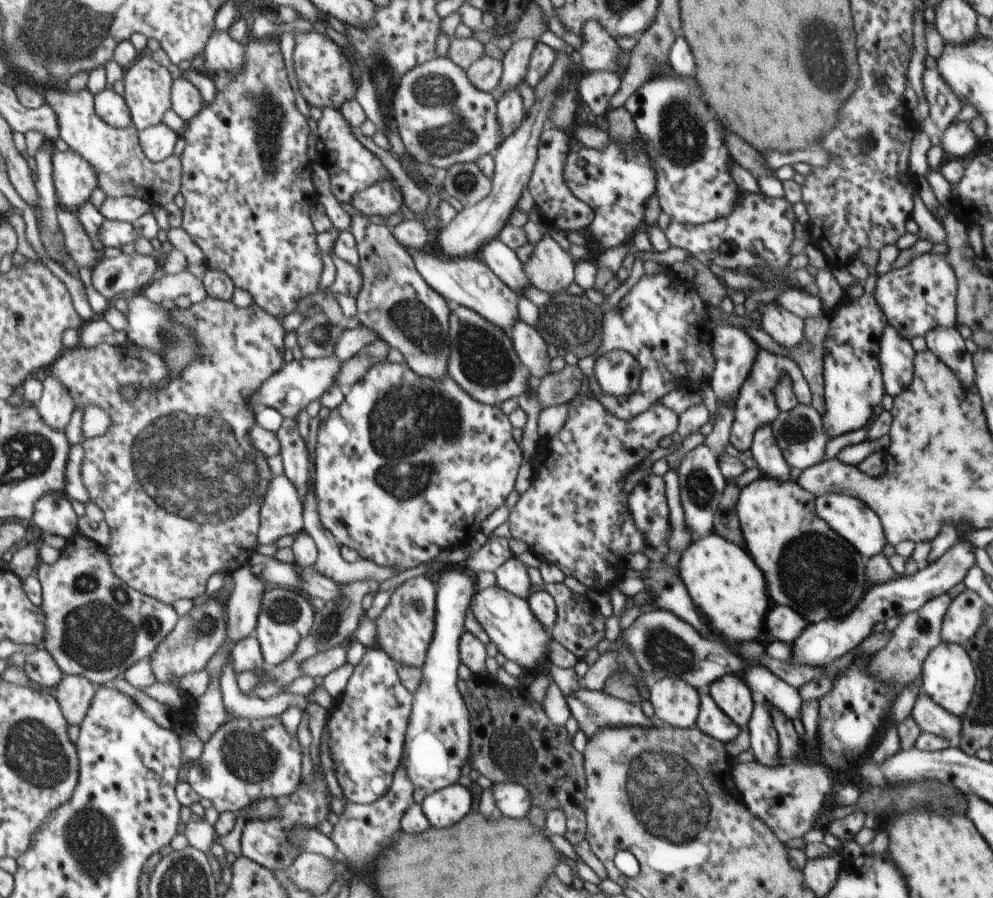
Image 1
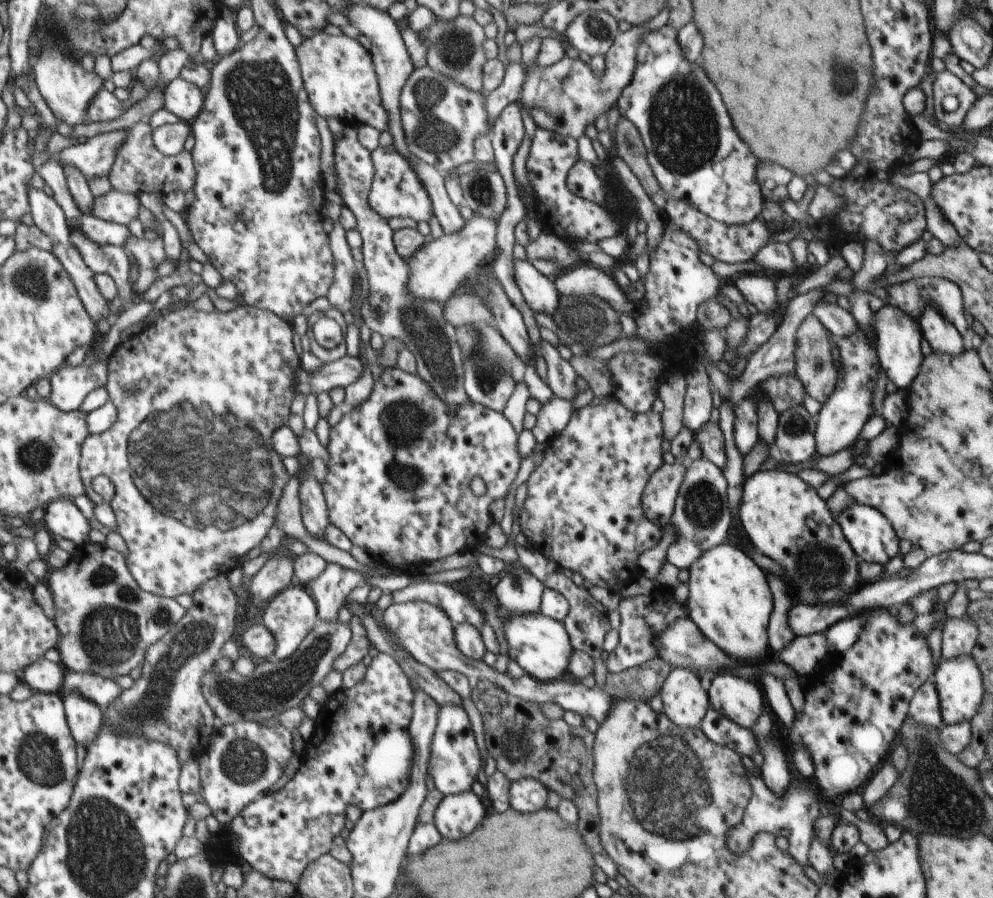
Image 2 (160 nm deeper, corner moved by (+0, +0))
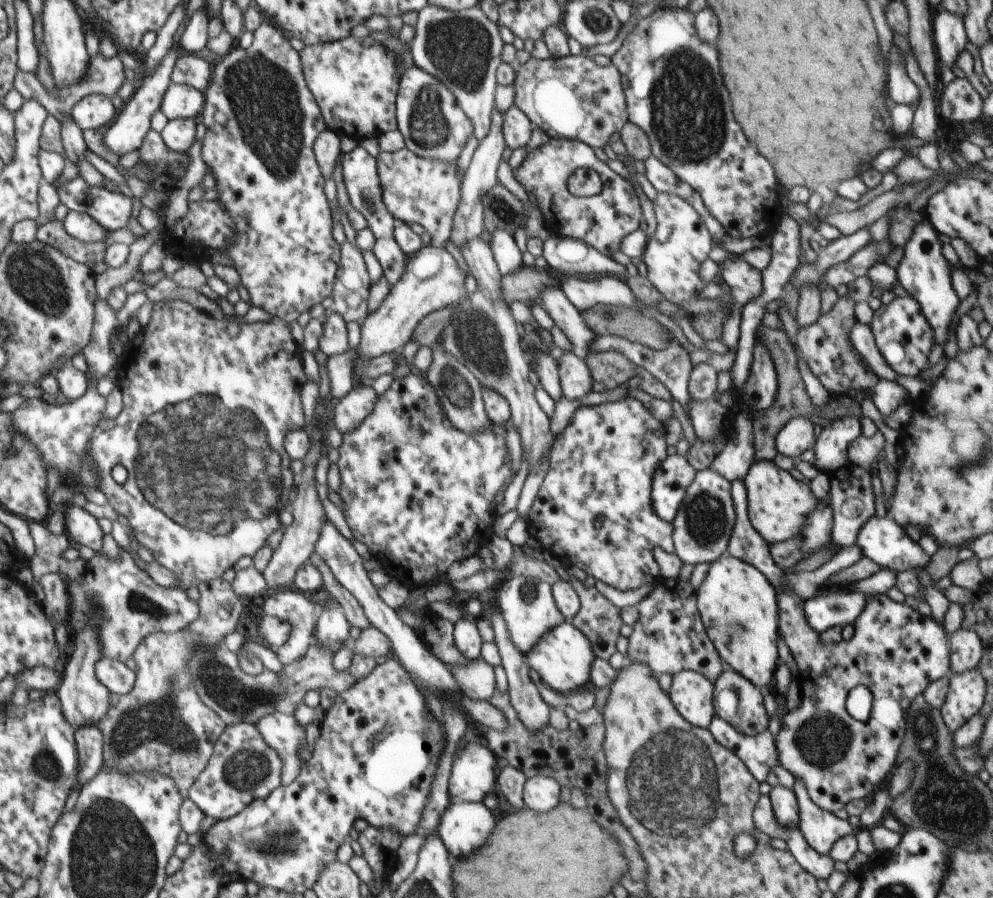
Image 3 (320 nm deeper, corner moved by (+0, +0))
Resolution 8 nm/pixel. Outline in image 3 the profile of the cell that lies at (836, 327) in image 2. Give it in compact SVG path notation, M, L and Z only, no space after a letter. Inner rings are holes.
M856 322L850 330L850 342L864 358L869 368L877 375L878 379L896 380L896 372L884 362L884 358L875 344L872 330L868 325Z

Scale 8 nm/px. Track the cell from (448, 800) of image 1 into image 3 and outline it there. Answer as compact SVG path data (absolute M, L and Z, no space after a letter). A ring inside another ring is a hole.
M452 801L440 818L437 836L452 856L470 856L486 844L496 826L494 819L482 802Z

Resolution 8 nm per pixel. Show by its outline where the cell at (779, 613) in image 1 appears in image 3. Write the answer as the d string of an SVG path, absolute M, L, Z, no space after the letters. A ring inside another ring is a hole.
M823 589L819 595L804 601L804 618L808 626L818 633L836 626L856 622L872 594L858 590L828 592Z

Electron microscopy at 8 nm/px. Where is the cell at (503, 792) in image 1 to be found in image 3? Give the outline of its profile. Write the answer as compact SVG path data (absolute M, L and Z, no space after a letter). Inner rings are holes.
M528 778L524 784L523 802L534 812L549 812L560 804L560 789L561 785L554 778Z

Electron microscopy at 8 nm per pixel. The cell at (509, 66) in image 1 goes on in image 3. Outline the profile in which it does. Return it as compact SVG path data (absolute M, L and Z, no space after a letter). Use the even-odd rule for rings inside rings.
M494 106L490 132L479 142L479 146L470 161L470 166L468 166L466 173L463 174L462 188L460 188L460 202L458 202L458 208L456 208L456 214L454 214L454 225L451 231L451 240L459 249L462 246L466 246L468 240L472 240L476 236L481 237L484 232L484 206L482 206L482 198L488 194L490 188L494 188L496 184L500 183L497 178L497 170L506 148L502 124L503 115Z

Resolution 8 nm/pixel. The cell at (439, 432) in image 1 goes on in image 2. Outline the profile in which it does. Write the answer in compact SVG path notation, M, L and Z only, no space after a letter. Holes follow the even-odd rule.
M398 366L386 367L380 380L373 383L373 389L368 400L362 406L343 414L340 422L330 429L330 441L326 447L330 453L330 458L326 463L328 472L324 482L321 484L321 489L327 502L330 522L344 532L352 541L352 544L366 549L366 552L371 556L382 558L388 566L400 566L400 562L404 562L404 564L434 563L456 553L468 557L480 545L487 542L487 530L494 522L488 506L494 500L504 498L508 494L512 482L517 477L521 467L520 456L518 456L517 450L518 435L512 423L504 416L503 412L499 413L491 408L472 402L460 406L444 404L432 390L432 387L420 378L418 374L404 372ZM473 478L482 478L482 488L487 492L482 494L473 493L470 488L470 482Z

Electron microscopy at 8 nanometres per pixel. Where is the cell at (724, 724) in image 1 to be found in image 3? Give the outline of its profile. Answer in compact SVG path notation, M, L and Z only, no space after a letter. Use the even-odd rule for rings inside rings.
M715 715L708 726L708 732L718 744L734 752L744 762L758 783L765 782L770 770L780 765L775 736L768 729L756 736L747 736Z

